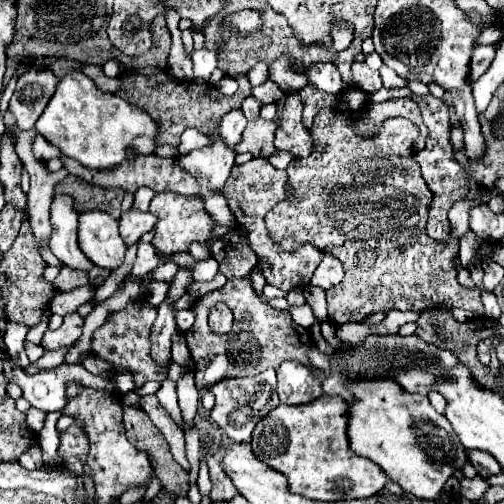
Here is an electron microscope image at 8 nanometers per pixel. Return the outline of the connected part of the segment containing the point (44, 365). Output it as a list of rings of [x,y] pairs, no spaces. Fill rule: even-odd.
[[[60,348],[54,351],[46,351],[44,355],[38,360],[38,362],[28,364],[24,369],[28,374],[33,375],[40,370],[48,370],[48,368],[54,368],[64,362],[64,356],[69,352],[70,348]]]

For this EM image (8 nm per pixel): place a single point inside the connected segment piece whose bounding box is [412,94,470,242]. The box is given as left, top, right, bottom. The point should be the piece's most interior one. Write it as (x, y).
(448, 182)

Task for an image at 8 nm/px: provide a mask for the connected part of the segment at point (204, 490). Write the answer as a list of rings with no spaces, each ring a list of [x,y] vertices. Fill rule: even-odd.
[[[204,460],[200,461],[197,484],[202,496],[207,496],[212,489],[208,466]]]

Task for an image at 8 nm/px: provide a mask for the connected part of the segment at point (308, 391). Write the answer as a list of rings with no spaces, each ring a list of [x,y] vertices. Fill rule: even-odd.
[[[284,362],[278,372],[278,396],[284,404],[308,404],[316,398],[320,398],[322,392],[322,380],[318,380],[308,366],[300,362]]]

